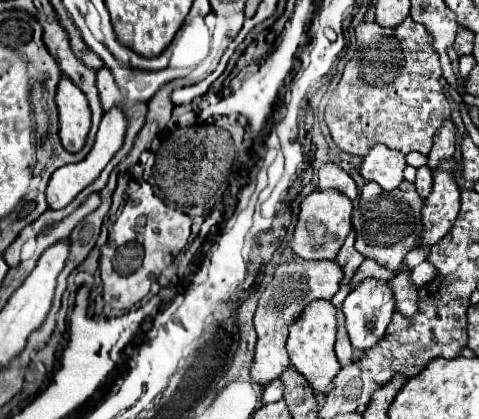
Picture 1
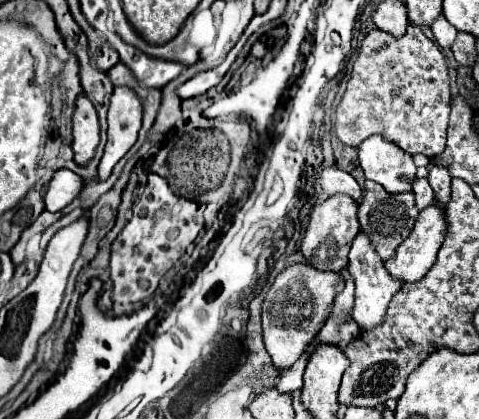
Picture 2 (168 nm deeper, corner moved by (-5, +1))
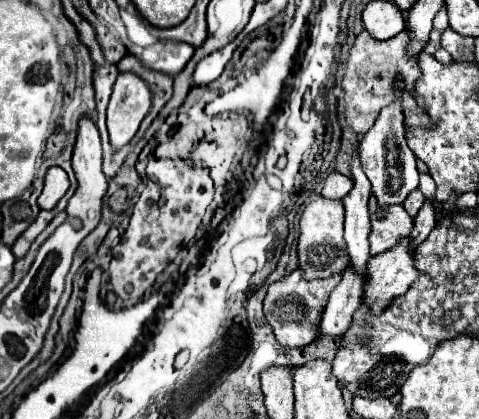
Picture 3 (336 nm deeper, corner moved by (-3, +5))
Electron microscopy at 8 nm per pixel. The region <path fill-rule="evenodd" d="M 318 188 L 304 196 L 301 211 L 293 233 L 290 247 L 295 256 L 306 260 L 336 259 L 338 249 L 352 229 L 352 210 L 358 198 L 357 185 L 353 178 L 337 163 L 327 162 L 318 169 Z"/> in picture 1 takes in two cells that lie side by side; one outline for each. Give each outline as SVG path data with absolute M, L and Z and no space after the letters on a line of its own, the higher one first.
M327 162L318 169L318 189L337 190L353 202L358 198L357 185L353 178L343 171L337 163Z
M315 189L304 196L300 203L301 211L293 233L290 247L295 256L306 260L336 259L338 249L352 229L352 210L355 203L337 190Z

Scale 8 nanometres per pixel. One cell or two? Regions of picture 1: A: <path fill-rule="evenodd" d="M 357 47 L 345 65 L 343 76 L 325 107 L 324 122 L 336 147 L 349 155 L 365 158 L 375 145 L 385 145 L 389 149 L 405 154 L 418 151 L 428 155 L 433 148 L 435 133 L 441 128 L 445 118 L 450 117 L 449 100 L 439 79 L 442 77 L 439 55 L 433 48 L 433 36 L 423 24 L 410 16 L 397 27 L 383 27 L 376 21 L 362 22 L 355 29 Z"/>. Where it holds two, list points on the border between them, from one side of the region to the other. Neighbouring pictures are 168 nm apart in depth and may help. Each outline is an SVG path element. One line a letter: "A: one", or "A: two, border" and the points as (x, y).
A: one

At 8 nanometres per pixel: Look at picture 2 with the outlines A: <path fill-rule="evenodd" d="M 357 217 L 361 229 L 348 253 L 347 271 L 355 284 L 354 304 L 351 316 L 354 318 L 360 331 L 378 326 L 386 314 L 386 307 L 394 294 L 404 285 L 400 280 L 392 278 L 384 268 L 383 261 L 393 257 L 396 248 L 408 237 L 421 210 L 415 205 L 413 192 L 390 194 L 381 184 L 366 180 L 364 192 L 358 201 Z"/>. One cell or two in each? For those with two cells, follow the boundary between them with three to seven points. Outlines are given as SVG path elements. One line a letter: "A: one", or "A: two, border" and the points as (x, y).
A: two, border (361, 228), (372, 245), (382, 261)

